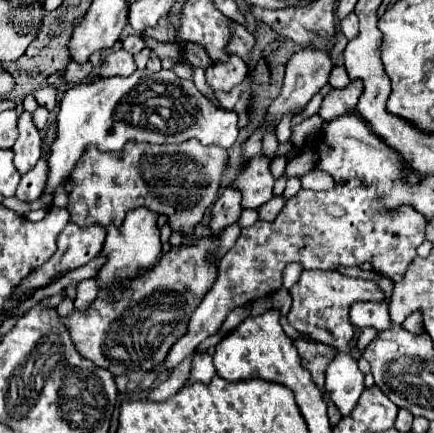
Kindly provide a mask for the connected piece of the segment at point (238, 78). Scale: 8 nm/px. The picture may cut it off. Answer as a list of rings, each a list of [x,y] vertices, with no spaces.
[[[231,55],[225,65],[211,65],[205,71],[205,77],[207,77],[207,85],[211,89],[229,93],[235,85],[241,85],[245,81],[247,65],[241,61],[241,57]]]

